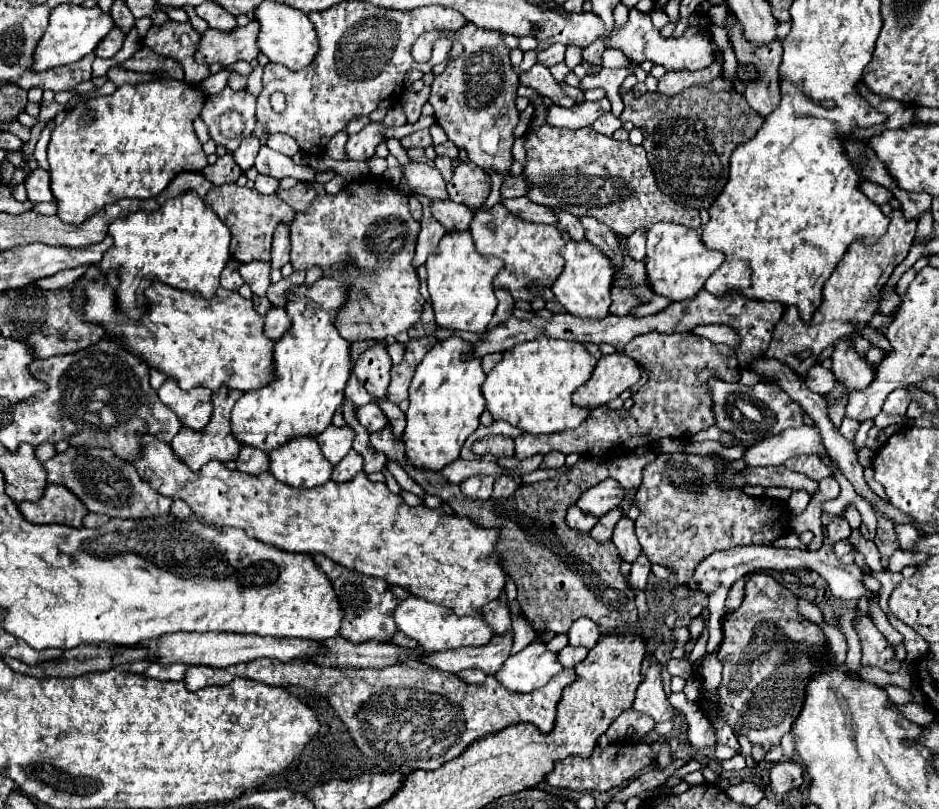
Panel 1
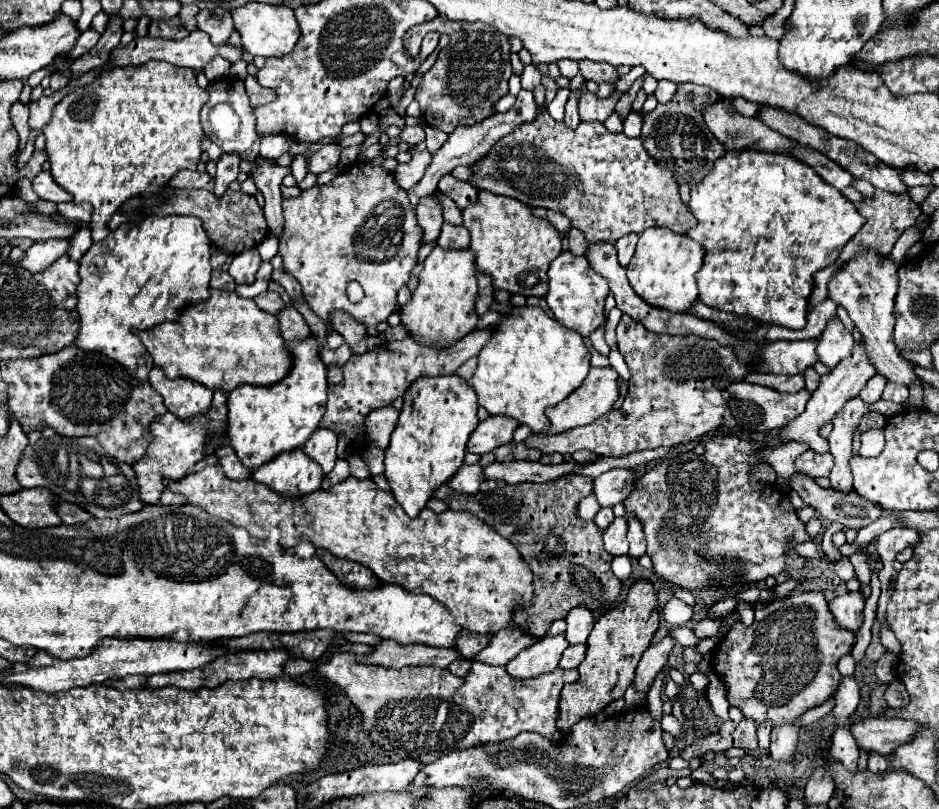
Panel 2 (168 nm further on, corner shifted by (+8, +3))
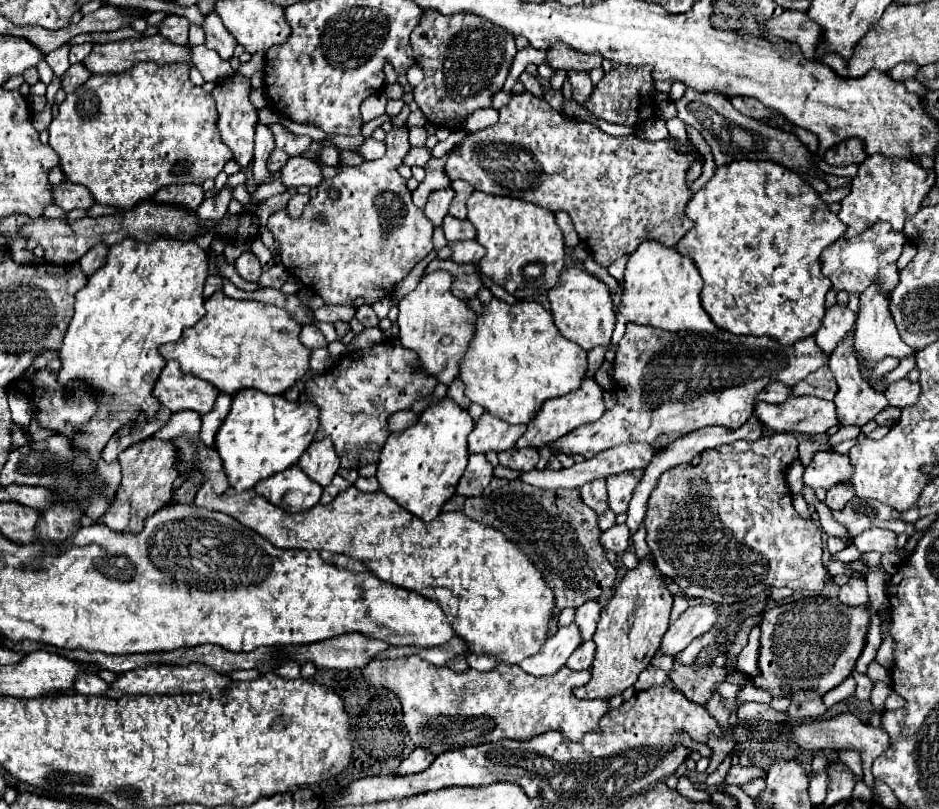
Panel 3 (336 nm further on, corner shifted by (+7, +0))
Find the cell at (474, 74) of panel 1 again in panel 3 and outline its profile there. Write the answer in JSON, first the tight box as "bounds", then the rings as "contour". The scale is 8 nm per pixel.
{"bounds":[410,11,516,129],"contour":[[[426,11],[418,27],[412,31],[410,43],[418,65],[424,69],[424,81],[418,87],[414,87],[414,101],[418,103],[420,111],[426,115],[430,125],[448,129],[458,129],[458,123],[464,123],[466,117],[470,117],[476,109],[492,105],[492,97],[502,89],[512,59],[516,55],[514,37],[508,35],[508,31],[478,15],[466,15],[466,13],[448,17],[438,11]]]}

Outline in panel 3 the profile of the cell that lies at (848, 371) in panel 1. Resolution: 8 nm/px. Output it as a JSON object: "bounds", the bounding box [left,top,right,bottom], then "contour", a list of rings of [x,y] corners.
{"bounds":[814,305,856,355],"contour":[[[834,305],[830,309],[826,309],[826,315],[822,319],[822,327],[818,329],[818,333],[814,335],[816,345],[830,355],[836,345],[850,335],[852,327],[856,321],[856,313],[852,313],[848,307],[844,305]]]}

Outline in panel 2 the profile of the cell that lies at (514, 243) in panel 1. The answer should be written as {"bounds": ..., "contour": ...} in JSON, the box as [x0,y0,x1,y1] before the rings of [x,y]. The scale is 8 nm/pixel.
{"bounds":[463,190,561,298],"contour":[[[485,190],[479,192],[477,202],[463,210],[463,224],[471,232],[469,248],[475,252],[475,266],[491,276],[495,288],[525,298],[545,296],[549,264],[561,254],[561,236],[553,224],[533,216],[527,204]]]}

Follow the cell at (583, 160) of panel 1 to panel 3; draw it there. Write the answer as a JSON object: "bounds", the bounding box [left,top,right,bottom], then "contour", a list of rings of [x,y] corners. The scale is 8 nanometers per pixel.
{"bounds":[444,91,694,267],"contour":[[[530,91],[514,95],[512,101],[500,109],[500,121],[496,125],[470,133],[460,143],[460,147],[450,153],[444,169],[452,181],[464,179],[476,191],[502,197],[516,197],[550,211],[566,211],[574,223],[578,237],[590,247],[594,261],[602,267],[608,267],[612,261],[626,253],[634,253],[636,247],[646,239],[658,239],[668,247],[676,247],[676,243],[694,227],[692,219],[688,219],[684,213],[684,207],[690,199],[690,189],[686,189],[684,181],[688,169],[686,155],[678,155],[674,151],[672,157],[672,147],[668,141],[648,143],[636,135],[606,135],[590,123],[582,123],[578,119],[558,113],[542,97],[536,97]]]}

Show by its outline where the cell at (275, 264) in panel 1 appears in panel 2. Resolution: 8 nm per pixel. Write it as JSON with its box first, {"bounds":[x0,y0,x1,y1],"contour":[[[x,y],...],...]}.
{"bounds":[253,156,291,238],"contour":[[[257,156],[257,168],[253,170],[253,180],[259,192],[265,198],[265,218],[269,224],[269,232],[279,238],[283,230],[283,214],[281,214],[281,180],[291,170],[285,166],[275,166],[271,160]]]}

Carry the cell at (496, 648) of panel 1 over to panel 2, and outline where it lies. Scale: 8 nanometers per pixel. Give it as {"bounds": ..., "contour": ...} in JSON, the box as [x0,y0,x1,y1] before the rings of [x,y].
{"bounds":[365,640,461,668],"contour":[[[381,640],[373,646],[373,652],[365,658],[367,664],[383,664],[391,668],[431,664],[447,668],[453,660],[461,658],[455,648],[433,648],[425,644],[399,644],[395,640]]]}

